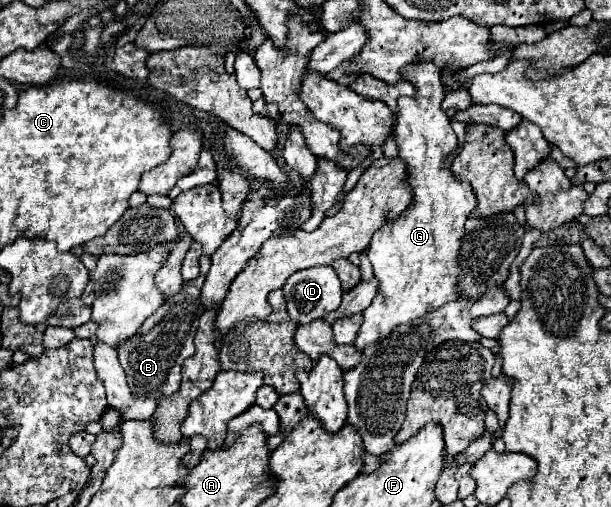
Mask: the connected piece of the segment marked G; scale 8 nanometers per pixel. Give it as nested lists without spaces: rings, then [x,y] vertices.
[[[418,59],[416,63],[404,65],[400,75],[406,81],[412,81],[412,85],[416,87],[414,97],[398,99],[398,113],[396,113],[396,127],[394,127],[396,145],[400,151],[398,155],[406,163],[406,183],[412,189],[412,205],[398,217],[386,219],[384,227],[380,227],[374,233],[372,243],[368,247],[368,259],[372,261],[374,275],[380,281],[380,291],[374,297],[372,305],[368,309],[364,309],[364,323],[362,323],[358,337],[354,341],[354,345],[358,349],[364,349],[366,345],[388,337],[398,325],[410,323],[412,319],[422,317],[428,311],[436,311],[436,307],[458,299],[458,285],[456,285],[458,275],[460,275],[458,249],[460,249],[460,241],[464,237],[464,221],[478,205],[470,183],[458,181],[450,171],[448,157],[458,147],[458,137],[452,131],[446,111],[442,109],[444,87],[440,81],[440,67],[436,67],[428,59]]]

